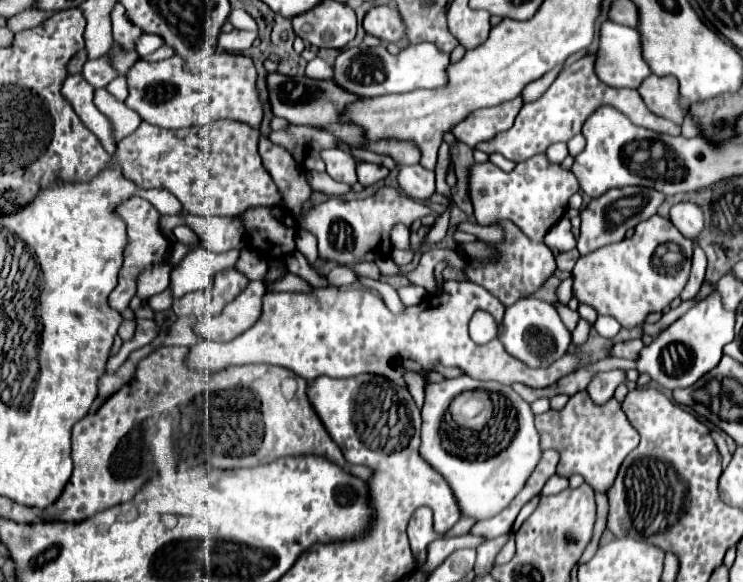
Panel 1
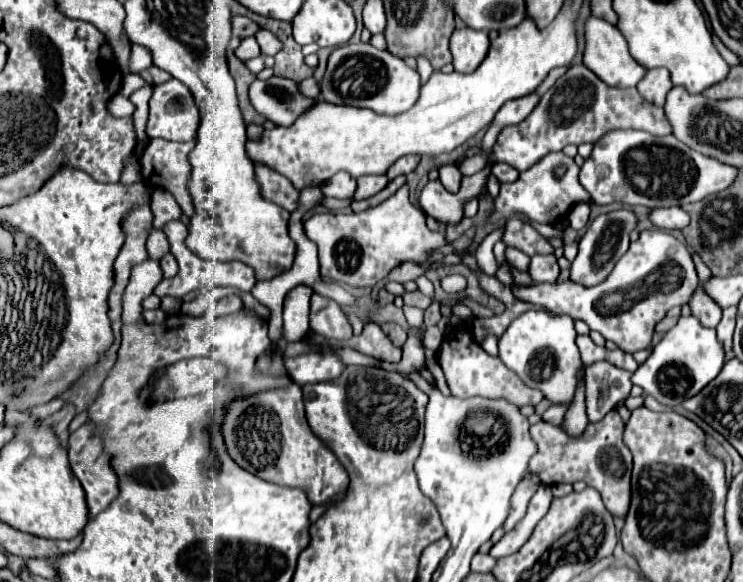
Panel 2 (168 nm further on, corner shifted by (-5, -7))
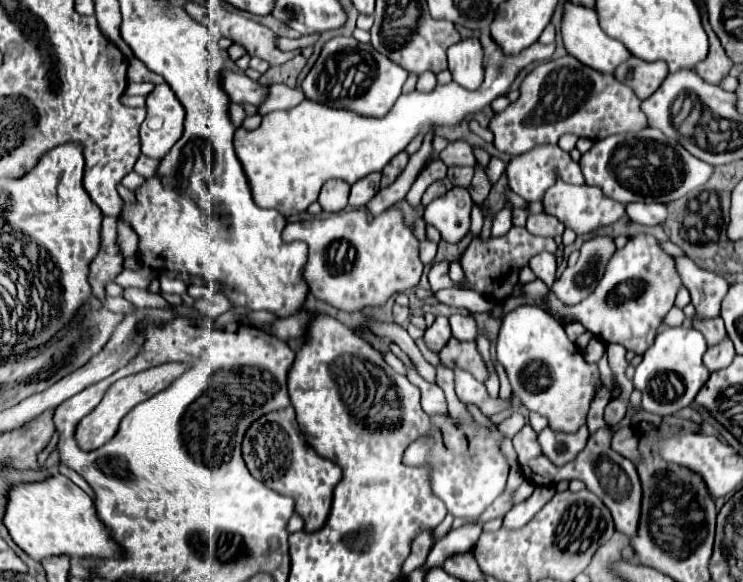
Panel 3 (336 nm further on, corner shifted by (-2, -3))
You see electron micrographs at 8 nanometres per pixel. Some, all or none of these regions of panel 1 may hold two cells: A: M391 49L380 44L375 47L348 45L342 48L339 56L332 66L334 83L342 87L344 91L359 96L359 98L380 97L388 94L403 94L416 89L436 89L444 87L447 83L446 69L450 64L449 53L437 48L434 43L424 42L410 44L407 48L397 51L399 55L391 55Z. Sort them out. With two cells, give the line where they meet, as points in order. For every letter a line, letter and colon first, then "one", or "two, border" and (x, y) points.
A: one

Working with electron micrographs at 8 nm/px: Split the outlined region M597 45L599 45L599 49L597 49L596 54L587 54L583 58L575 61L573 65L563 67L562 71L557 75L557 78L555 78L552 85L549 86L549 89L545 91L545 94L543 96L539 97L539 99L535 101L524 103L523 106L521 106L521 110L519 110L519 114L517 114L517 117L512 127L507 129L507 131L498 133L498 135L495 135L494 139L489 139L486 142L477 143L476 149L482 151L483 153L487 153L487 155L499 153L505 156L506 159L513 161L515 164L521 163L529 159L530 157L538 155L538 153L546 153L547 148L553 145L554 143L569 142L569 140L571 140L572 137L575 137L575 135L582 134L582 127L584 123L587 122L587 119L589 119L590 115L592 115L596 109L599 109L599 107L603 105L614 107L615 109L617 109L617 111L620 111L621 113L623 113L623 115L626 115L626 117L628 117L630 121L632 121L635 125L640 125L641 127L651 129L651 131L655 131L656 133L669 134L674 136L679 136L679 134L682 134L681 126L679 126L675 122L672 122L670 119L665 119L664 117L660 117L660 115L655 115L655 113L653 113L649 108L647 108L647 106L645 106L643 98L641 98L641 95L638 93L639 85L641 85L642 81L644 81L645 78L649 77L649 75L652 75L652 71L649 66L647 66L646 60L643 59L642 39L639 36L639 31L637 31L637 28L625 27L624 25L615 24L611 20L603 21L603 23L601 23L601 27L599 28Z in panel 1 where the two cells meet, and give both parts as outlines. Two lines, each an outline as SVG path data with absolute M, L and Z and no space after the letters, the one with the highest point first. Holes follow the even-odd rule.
M611 20L601 23L597 38L599 49L596 52L595 74L600 81L618 89L631 88L638 90L645 78L652 75L642 56L642 39L637 28L615 24Z
M587 54L575 61L573 65L563 67L543 96L521 106L512 127L498 133L494 139L477 143L476 149L487 155L499 153L515 164L521 163L538 153L546 153L547 148L554 143L569 142L575 135L582 134L584 123L596 109L603 105L614 107L635 125L651 129L656 133L674 136L682 134L682 128L677 123L655 115L647 108L638 90L618 89L600 81L595 74L595 63L596 54Z

